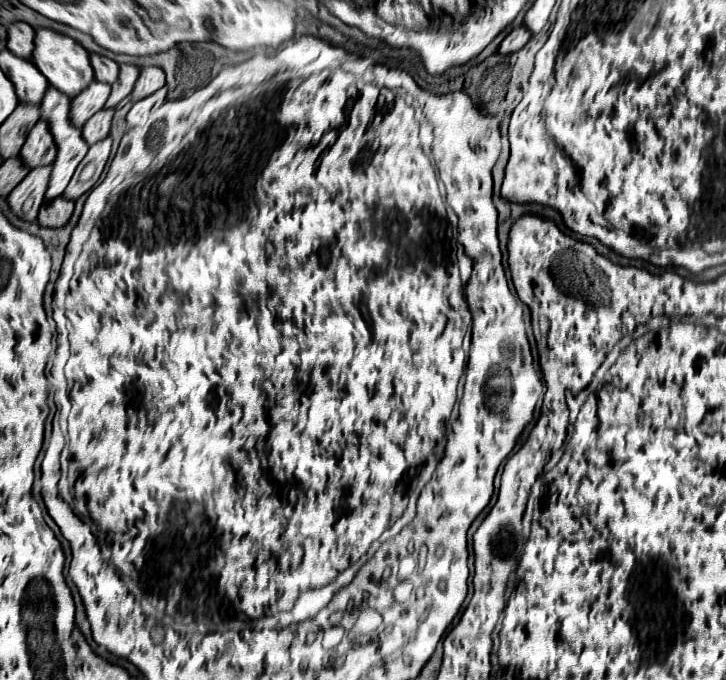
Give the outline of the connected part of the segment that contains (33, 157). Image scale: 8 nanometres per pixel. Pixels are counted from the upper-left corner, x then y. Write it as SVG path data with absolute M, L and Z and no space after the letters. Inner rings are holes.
M38 120L34 128L28 132L28 138L20 150L20 156L28 168L46 166L56 160L56 144L48 126L44 126L44 122Z

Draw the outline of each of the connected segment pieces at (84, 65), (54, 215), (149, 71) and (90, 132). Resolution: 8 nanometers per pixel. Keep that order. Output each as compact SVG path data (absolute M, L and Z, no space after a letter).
M36 30L32 62L36 64L36 68L46 76L46 80L54 88L58 88L60 92L64 92L70 98L80 94L94 80L94 72L90 66L88 52L76 40L72 40L64 34L58 34L54 30Z
M56 198L52 202L44 202L40 206L40 214L38 214L38 222L40 226L48 226L48 228L58 228L64 226L74 210L74 202L68 198Z
M146 66L140 68L140 76L136 80L136 86L132 90L132 102L142 100L144 96L150 96L152 92L156 92L158 88L162 88L166 84L166 74L162 68L158 66Z
M104 108L98 114L94 114L82 128L82 136L88 144L96 144L100 140L104 140L110 134L110 126L112 126L112 116L114 116L114 108Z

